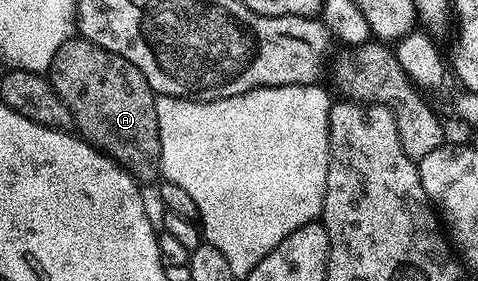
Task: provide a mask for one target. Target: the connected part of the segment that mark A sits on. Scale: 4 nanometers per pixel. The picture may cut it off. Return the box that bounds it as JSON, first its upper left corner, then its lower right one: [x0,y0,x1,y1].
[47,38,161,180]

